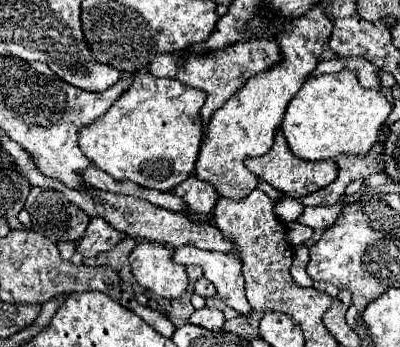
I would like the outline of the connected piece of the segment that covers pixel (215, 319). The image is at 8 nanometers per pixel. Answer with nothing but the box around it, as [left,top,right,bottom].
[190,309,224,331]

